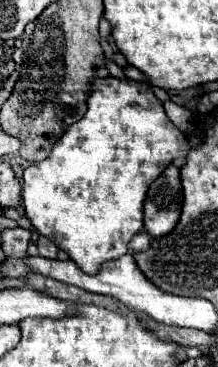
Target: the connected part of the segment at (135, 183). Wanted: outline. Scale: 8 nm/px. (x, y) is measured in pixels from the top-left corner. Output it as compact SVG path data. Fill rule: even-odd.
M113 76L93 80L85 116L65 130L45 160L25 168L21 192L25 214L37 232L55 242L57 248L65 250L83 272L95 274L103 262L127 252L131 236L143 230L143 200L149 184L175 158L187 156L189 148L189 140L167 118L161 100L155 98L149 84L117 80Z

